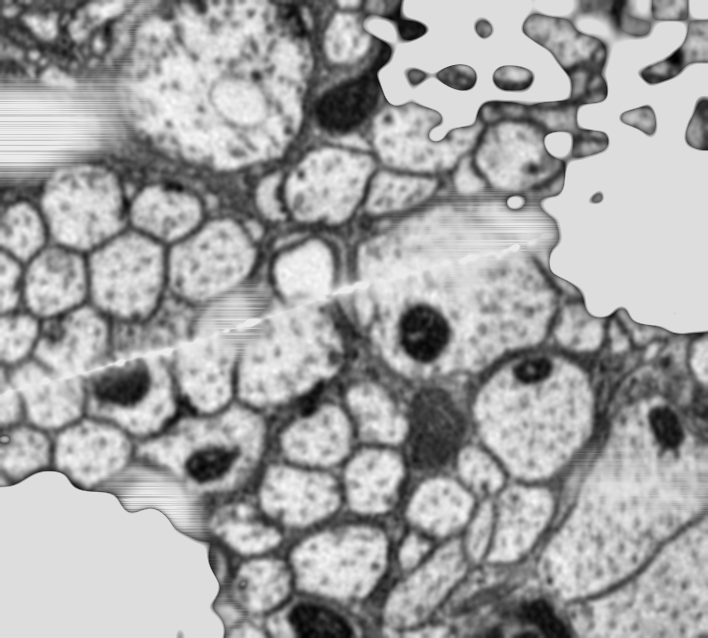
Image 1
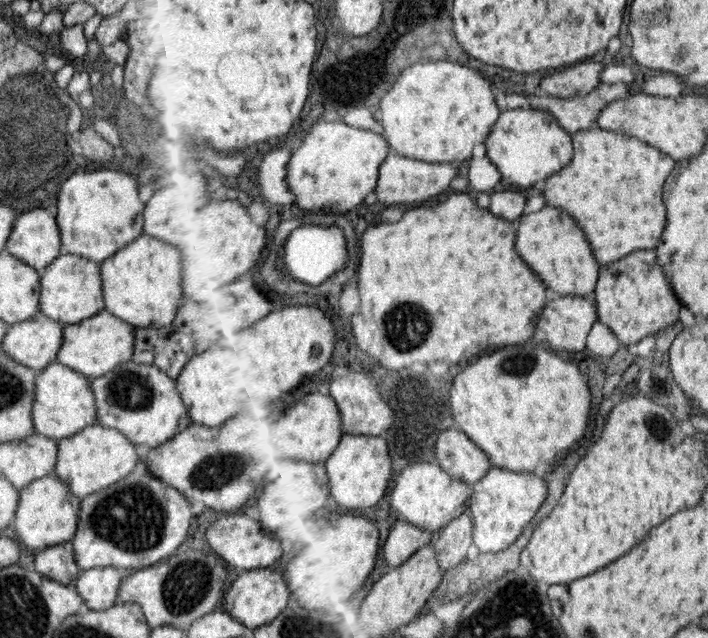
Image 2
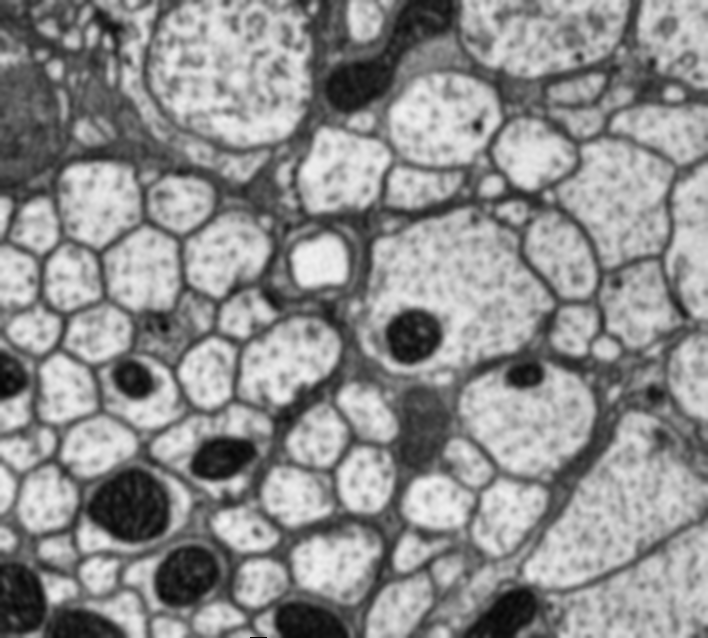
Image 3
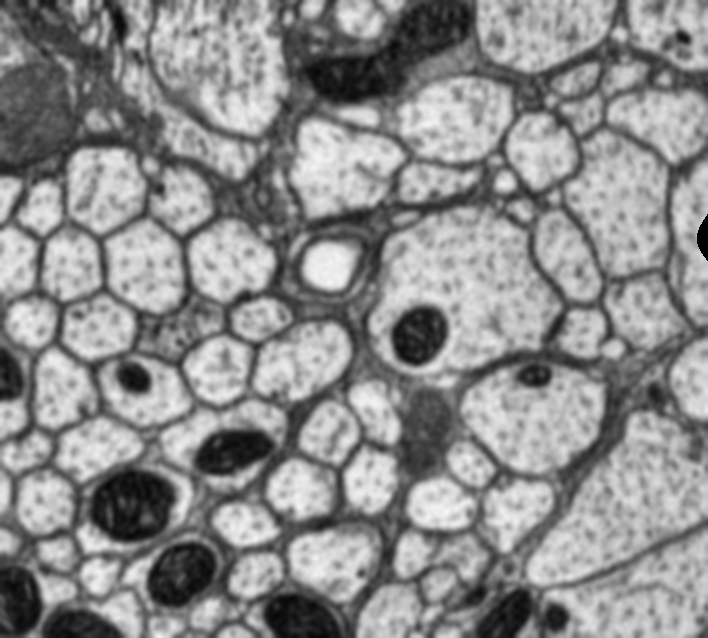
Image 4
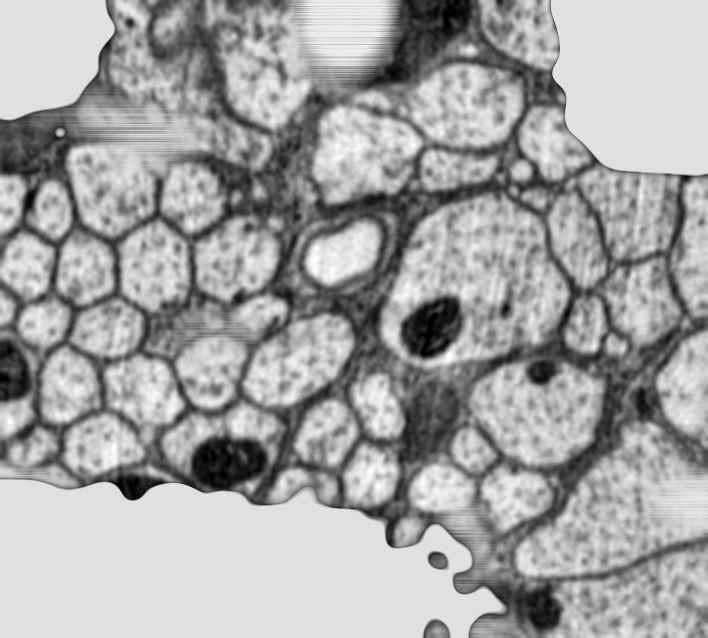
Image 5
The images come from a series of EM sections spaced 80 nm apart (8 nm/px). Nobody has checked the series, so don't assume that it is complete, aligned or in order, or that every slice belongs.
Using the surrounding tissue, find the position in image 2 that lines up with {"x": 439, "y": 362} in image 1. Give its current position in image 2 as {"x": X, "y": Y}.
{"x": 415, "y": 353}

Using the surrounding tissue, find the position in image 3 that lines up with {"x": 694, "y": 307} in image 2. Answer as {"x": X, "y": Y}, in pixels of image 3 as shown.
{"x": 697, "y": 317}

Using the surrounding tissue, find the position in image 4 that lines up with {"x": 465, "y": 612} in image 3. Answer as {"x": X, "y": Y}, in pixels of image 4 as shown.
{"x": 466, "y": 615}

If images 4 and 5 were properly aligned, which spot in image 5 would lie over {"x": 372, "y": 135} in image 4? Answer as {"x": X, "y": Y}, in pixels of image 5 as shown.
{"x": 385, "y": 123}

